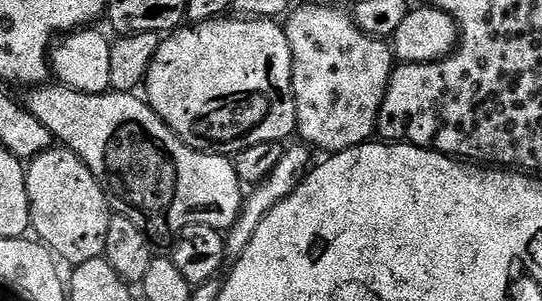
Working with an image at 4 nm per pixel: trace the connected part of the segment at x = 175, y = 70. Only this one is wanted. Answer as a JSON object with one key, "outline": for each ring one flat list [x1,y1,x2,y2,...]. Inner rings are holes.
{"outline":[[227,18,184,25,170,32,160,42,153,65,149,65,145,98,157,117,169,125,187,147,234,157,240,151,267,142,282,144,296,134,295,94,291,88,293,57,286,30,273,19]]}

